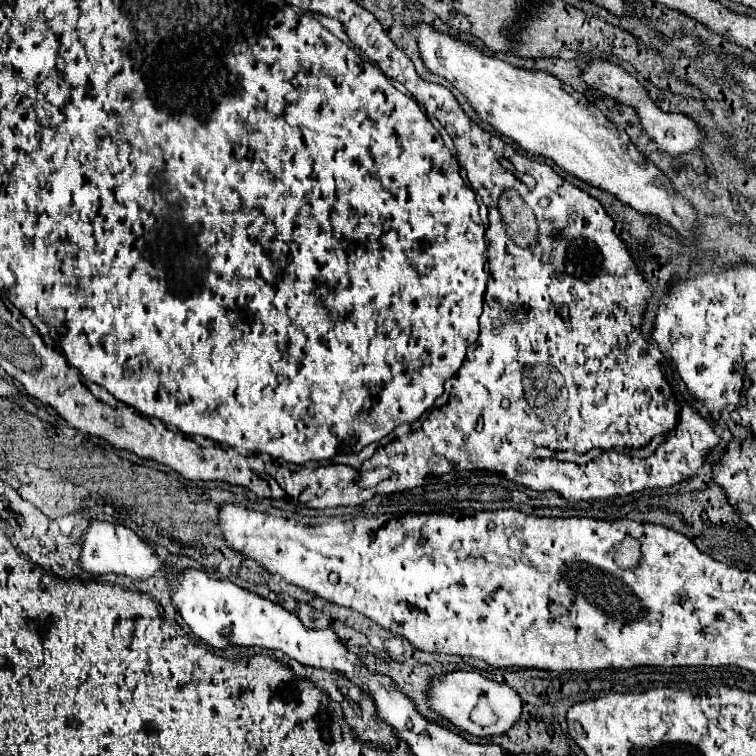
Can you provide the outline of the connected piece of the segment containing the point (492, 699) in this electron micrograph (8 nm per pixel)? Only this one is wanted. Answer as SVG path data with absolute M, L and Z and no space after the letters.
M451 672L433 676L425 692L429 710L447 720L459 732L473 736L497 736L507 732L521 716L521 698L507 684L483 678L479 672Z

